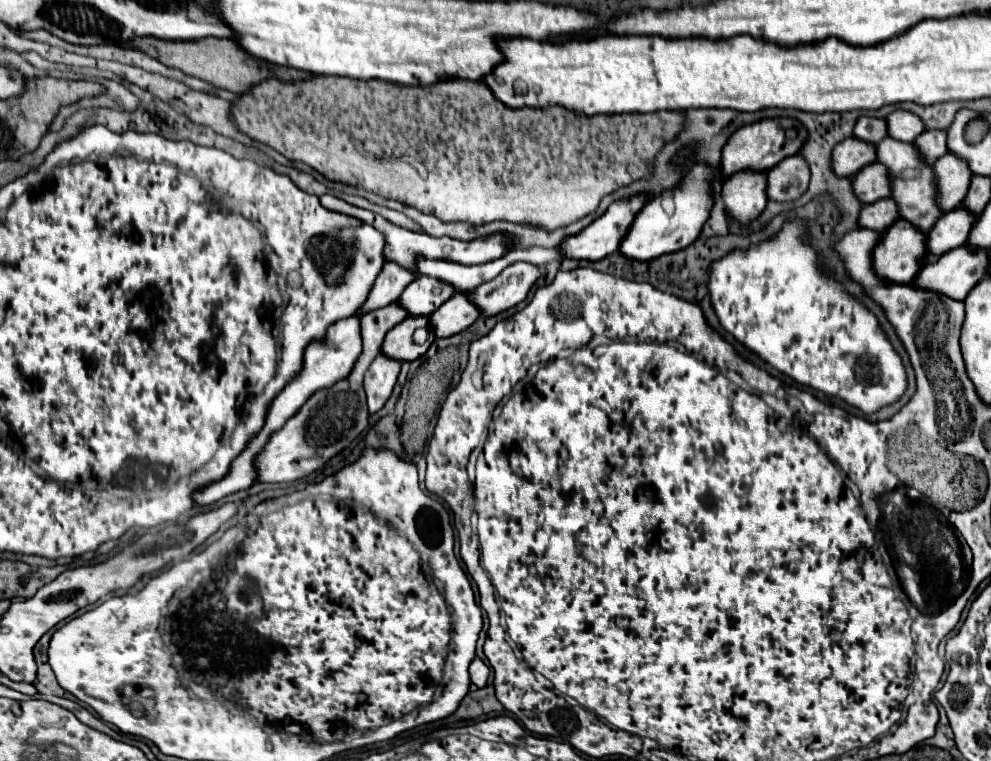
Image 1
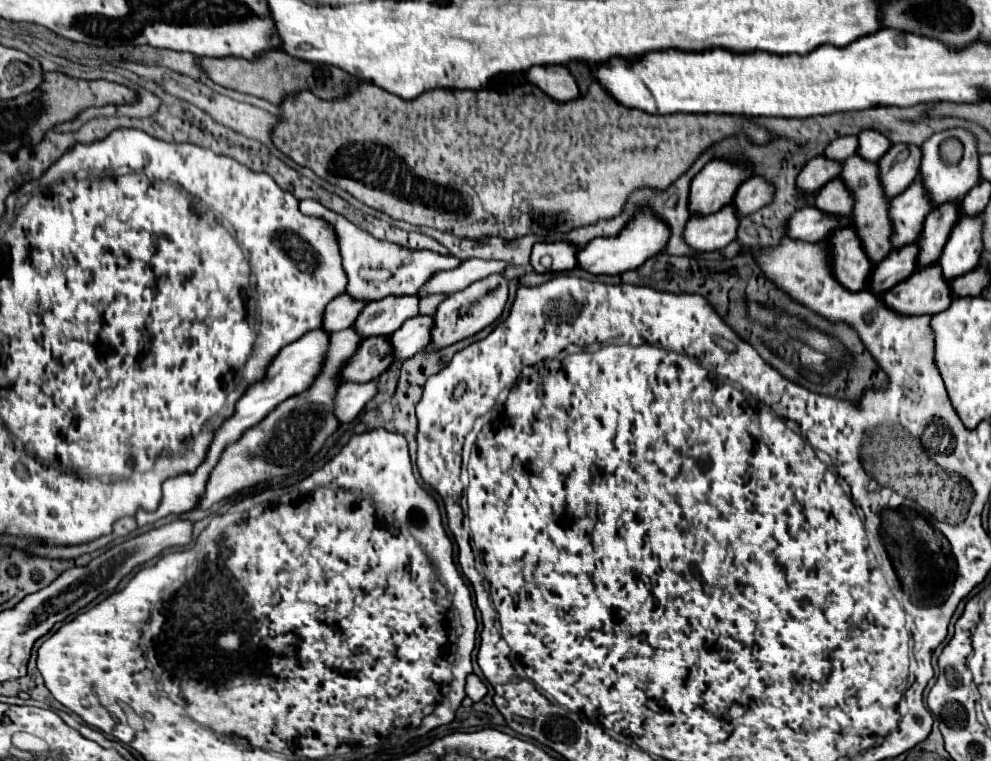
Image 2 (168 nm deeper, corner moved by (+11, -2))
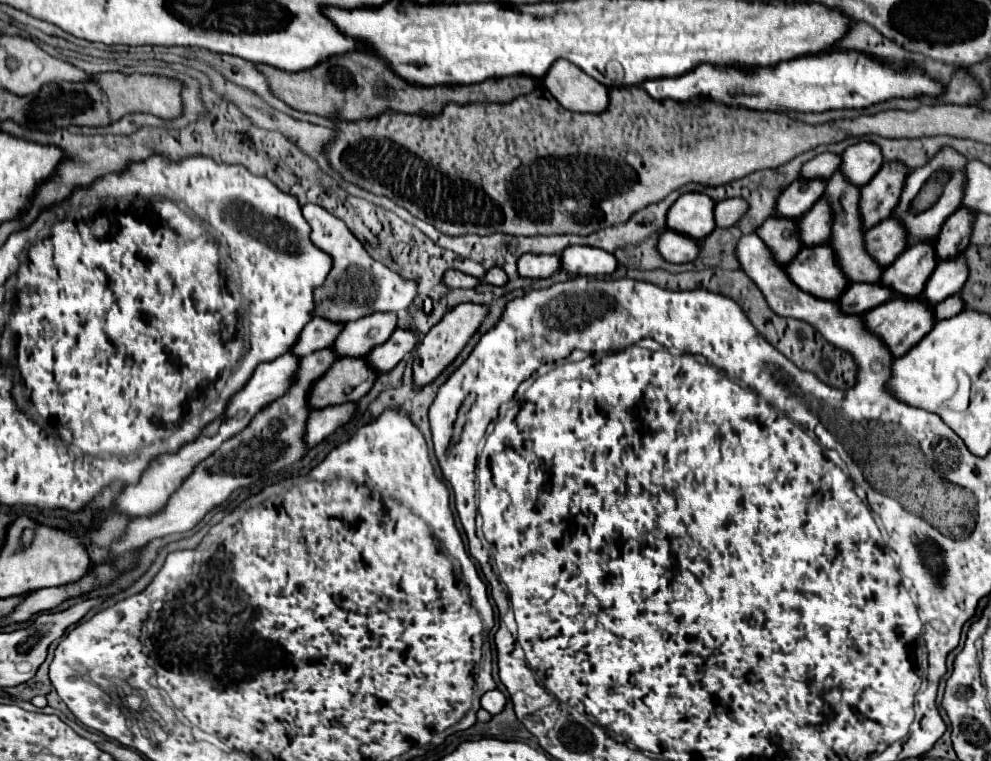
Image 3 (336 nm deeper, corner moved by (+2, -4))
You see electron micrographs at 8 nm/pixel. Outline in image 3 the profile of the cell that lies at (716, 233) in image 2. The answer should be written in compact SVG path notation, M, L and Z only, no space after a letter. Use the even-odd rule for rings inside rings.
M666 230L660 234L656 250L666 262L684 264L684 262L694 262L700 248L698 248L698 242L690 240L688 236L682 236L674 230Z

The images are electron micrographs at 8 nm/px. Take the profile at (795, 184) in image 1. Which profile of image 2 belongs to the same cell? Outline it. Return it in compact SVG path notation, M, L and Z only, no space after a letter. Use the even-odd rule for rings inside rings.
M751 176L737 190L733 204L737 206L737 212L741 216L747 216L761 210L761 206L767 206L769 202L773 202L773 192L775 192L775 186L767 178Z

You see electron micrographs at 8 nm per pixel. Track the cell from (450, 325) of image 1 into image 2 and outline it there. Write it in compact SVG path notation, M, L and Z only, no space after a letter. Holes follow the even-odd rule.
M415 316L401 326L395 334L391 334L391 344L395 350L395 356L399 360L411 358L417 352L423 352L425 346L429 346L429 330L433 330L433 318L431 316Z

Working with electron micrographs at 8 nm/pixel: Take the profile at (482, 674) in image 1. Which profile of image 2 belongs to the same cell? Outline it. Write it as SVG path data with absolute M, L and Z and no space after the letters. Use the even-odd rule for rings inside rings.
M469 674L469 676L467 676L465 690L467 690L467 696L469 696L473 702L479 702L479 700L487 694L487 688L485 688L485 684L477 678L477 674Z

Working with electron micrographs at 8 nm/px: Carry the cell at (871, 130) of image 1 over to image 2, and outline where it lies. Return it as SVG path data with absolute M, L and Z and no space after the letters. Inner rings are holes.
M853 134L851 136L841 136L825 148L825 156L831 158L831 160L839 160L839 162L853 156L855 152L857 152L857 136L853 136Z

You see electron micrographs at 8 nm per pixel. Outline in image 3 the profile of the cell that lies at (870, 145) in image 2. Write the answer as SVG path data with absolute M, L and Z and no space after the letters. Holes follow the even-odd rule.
M864 140L854 146L848 146L840 154L840 158L842 158L842 162L840 162L838 172L842 176L846 176L846 180L854 186L868 184L872 180L872 176L878 172L878 168L882 166L880 148L876 144L864 142Z

